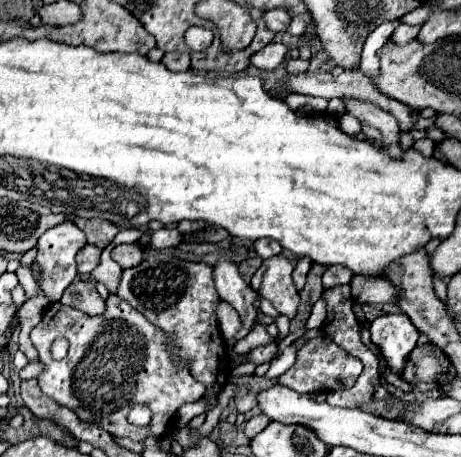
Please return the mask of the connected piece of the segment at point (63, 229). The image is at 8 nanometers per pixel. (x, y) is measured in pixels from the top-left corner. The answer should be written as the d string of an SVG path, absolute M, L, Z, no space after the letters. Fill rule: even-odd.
M64 221L38 239L40 285L52 301L60 301L64 289L76 279L76 253L86 245L86 235L74 223Z

